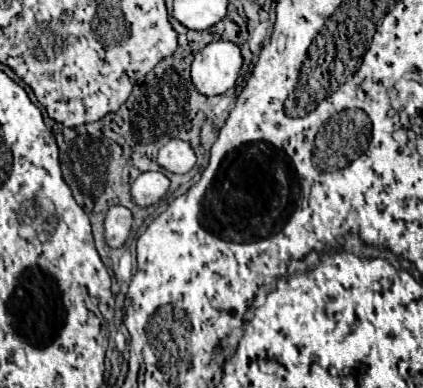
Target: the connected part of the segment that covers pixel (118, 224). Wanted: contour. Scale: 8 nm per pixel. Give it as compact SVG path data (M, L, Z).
M115 205L107 211L105 217L105 241L109 247L121 247L133 227L133 215L127 207Z

